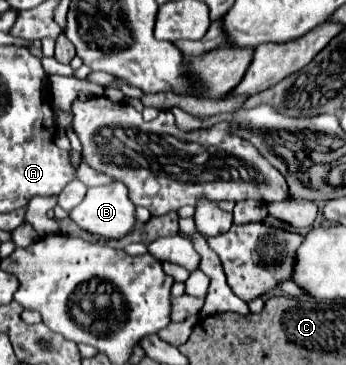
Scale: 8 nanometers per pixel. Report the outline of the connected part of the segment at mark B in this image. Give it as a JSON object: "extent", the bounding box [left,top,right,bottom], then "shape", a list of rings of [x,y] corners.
{"extent":[69,182,139,240],"shape":[[[111,182],[107,186],[89,188],[85,200],[79,206],[75,206],[75,210],[71,210],[69,216],[83,230],[87,230],[91,234],[105,236],[105,238],[113,238],[113,240],[127,236],[129,232],[133,232],[139,226],[137,216],[135,216],[135,204],[129,200],[129,192],[121,182]]]}

